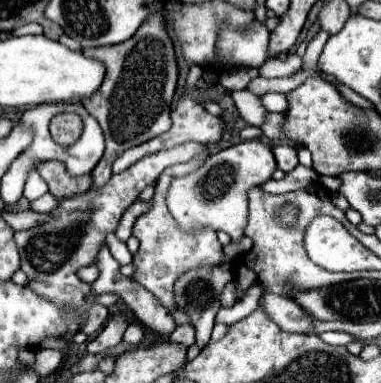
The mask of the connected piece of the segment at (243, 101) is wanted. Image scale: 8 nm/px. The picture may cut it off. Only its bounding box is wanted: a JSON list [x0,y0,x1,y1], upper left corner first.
[231,90,267,126]

